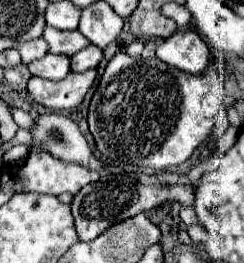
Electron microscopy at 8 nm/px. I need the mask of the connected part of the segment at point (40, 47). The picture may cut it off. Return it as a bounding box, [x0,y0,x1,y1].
[18,39,48,63]

